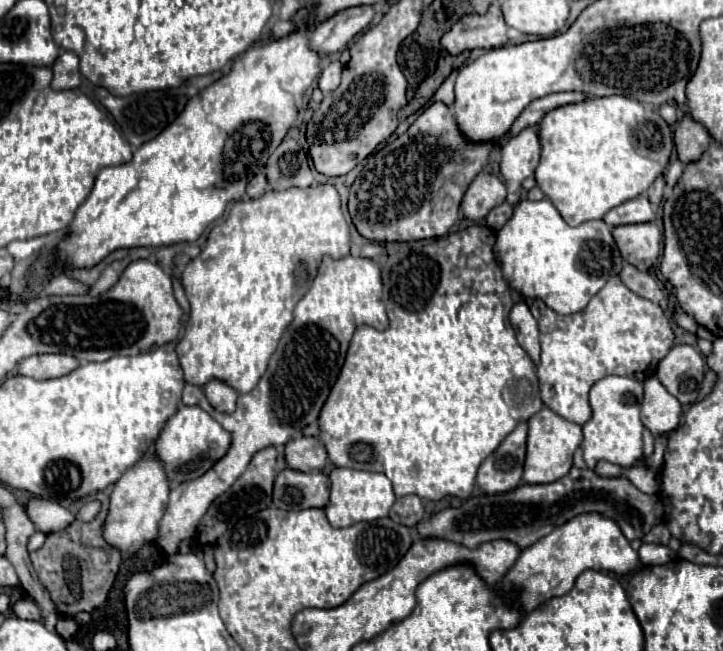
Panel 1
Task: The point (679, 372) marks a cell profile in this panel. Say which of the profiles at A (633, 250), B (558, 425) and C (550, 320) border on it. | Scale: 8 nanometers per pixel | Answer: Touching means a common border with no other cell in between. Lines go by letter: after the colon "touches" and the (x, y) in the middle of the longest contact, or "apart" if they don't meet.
A: apart
B: apart
C: touches (662, 359)

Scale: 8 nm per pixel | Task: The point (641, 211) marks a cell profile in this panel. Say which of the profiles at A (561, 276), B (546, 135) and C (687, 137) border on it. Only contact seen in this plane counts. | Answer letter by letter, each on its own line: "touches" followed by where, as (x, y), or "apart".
A: touches (606, 223)
B: touches (622, 203)
C: apart

